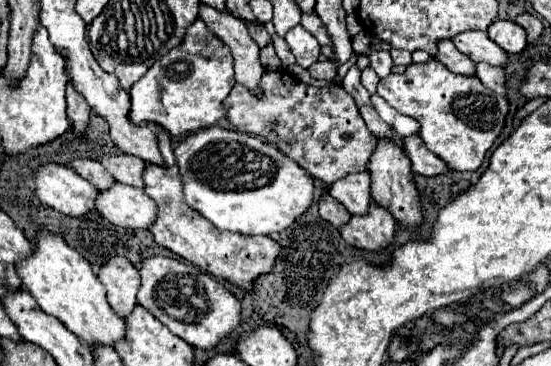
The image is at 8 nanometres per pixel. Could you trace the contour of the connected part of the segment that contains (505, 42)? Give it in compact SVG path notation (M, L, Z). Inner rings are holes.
M495 20L489 30L487 30L489 38L499 44L507 54L519 54L525 50L527 46L527 32L515 24L515 22L507 22L507 20Z

